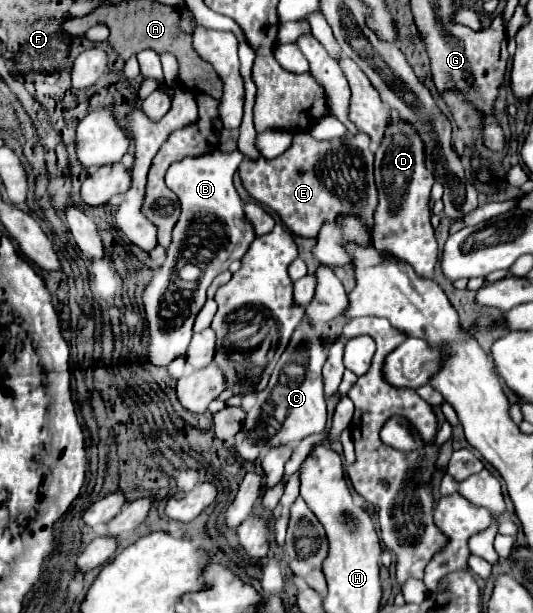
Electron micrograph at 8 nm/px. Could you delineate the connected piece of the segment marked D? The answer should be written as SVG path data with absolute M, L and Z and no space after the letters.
M393 120L391 124L393 126L385 130L385 138L381 140L375 152L375 182L379 190L379 206L375 210L375 234L373 234L375 248L393 254L399 260L409 262L417 270L417 274L431 278L439 254L437 240L431 226L431 208L429 208L431 186L435 184L435 178L433 174L429 174L429 168L425 166L425 144L417 134L417 130L413 130L413 124L399 122L399 120Z

